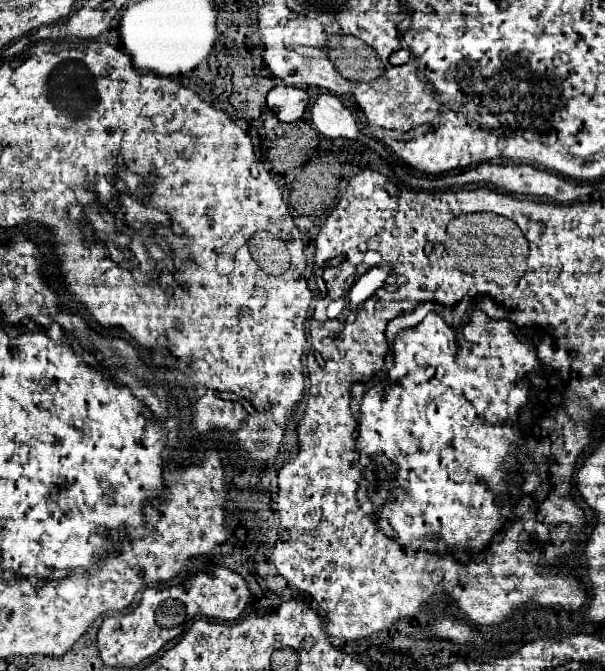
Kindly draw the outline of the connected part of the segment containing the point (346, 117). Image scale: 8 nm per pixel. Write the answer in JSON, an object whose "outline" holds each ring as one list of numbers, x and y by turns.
{"outline":[[323,93,317,97,311,109,313,125,331,139,357,139,359,127,351,115,351,111,339,101,339,97,331,93]]}

